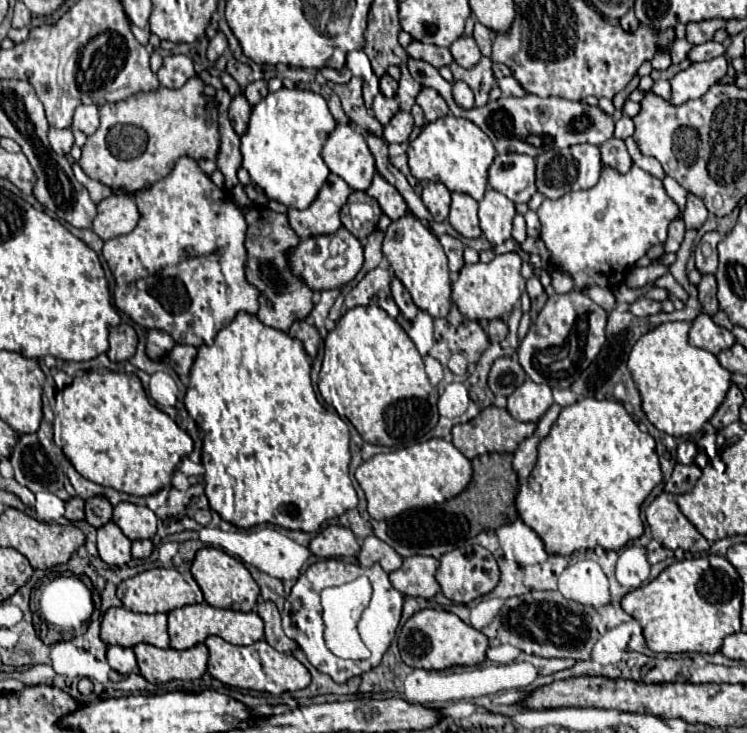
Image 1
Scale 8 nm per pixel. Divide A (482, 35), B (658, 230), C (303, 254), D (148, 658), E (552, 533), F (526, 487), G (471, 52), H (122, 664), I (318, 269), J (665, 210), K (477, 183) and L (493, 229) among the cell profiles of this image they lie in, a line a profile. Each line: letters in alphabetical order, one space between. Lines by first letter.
A
B J
C I
D
E F
G
H
K
L

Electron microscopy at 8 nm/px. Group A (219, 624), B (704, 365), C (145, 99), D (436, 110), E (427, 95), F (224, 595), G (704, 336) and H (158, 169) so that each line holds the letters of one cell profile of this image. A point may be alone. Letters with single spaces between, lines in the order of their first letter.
A
B
C H
D E
F
G

